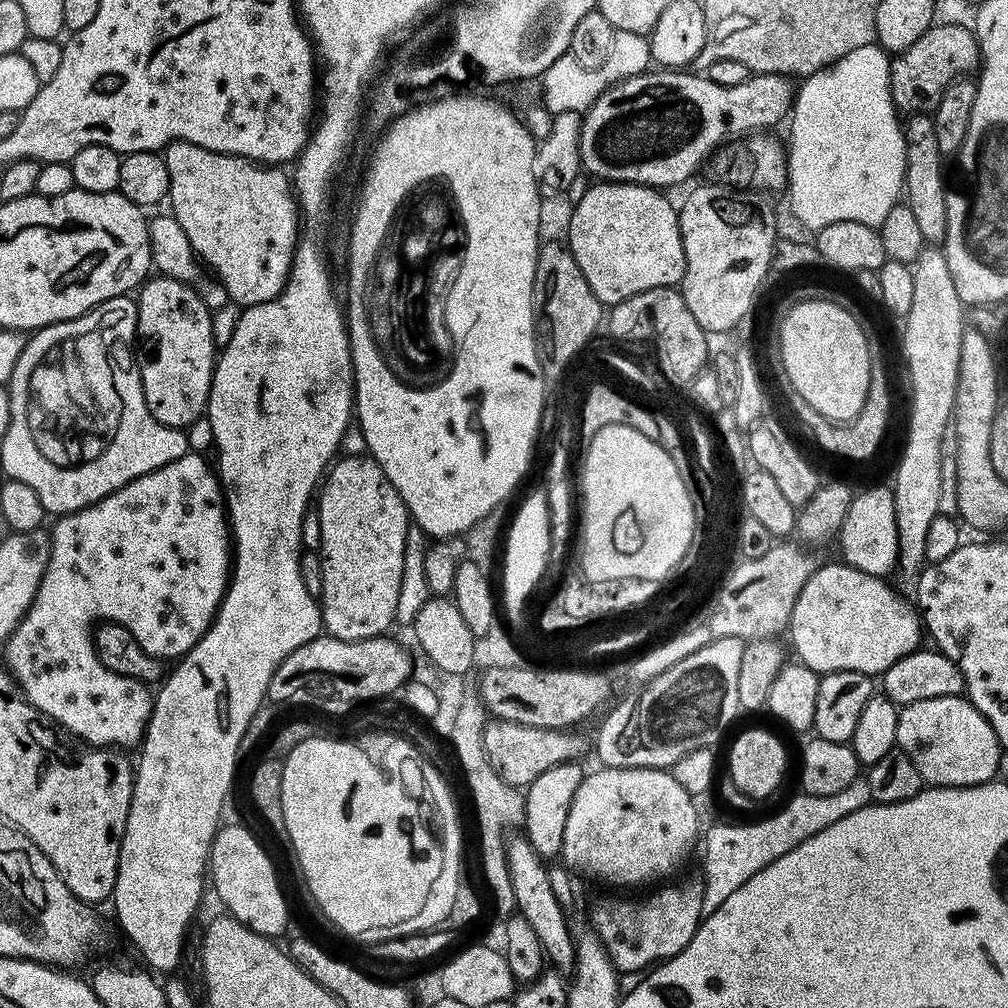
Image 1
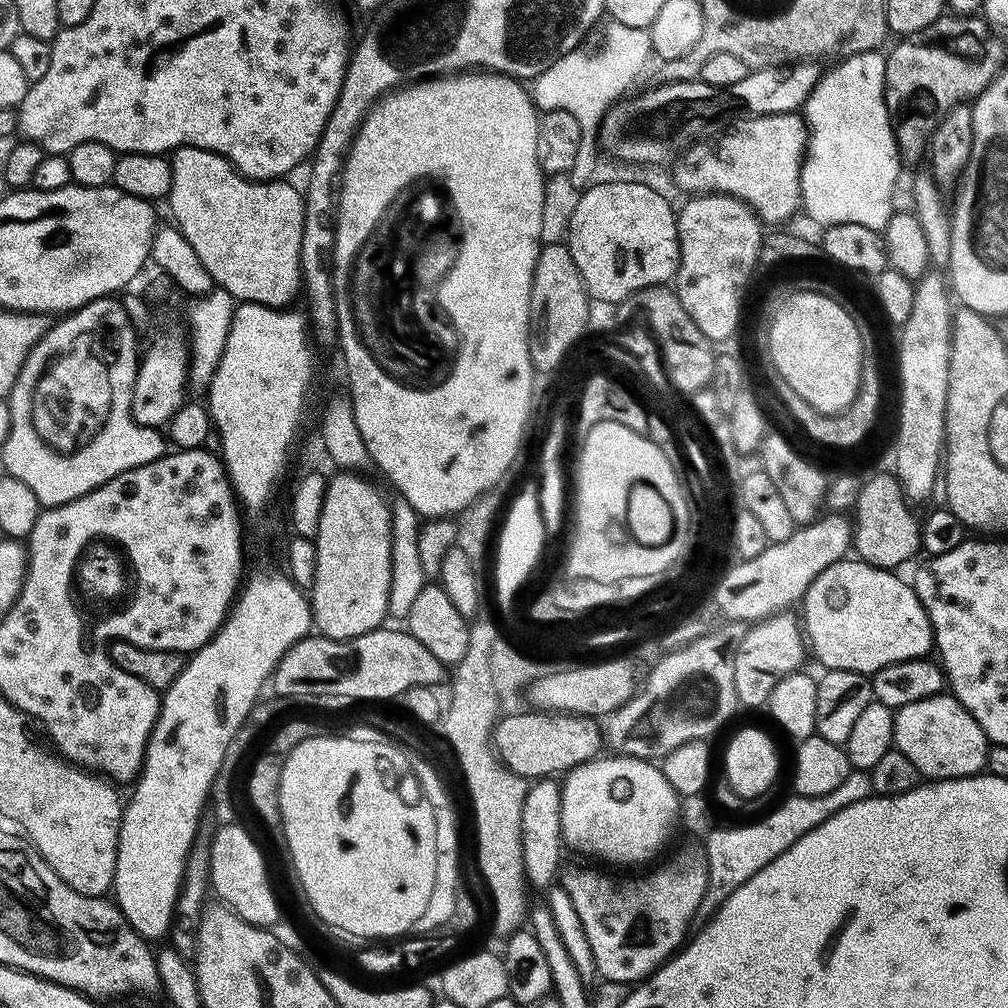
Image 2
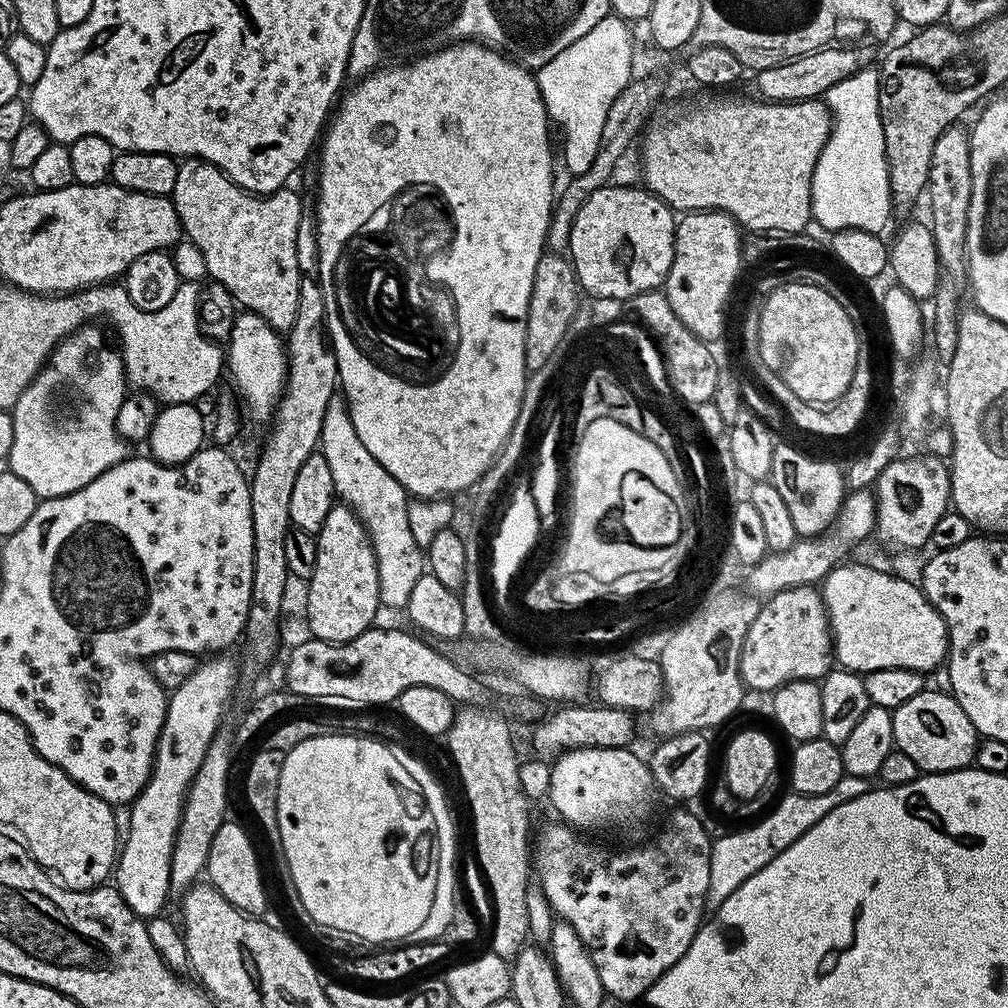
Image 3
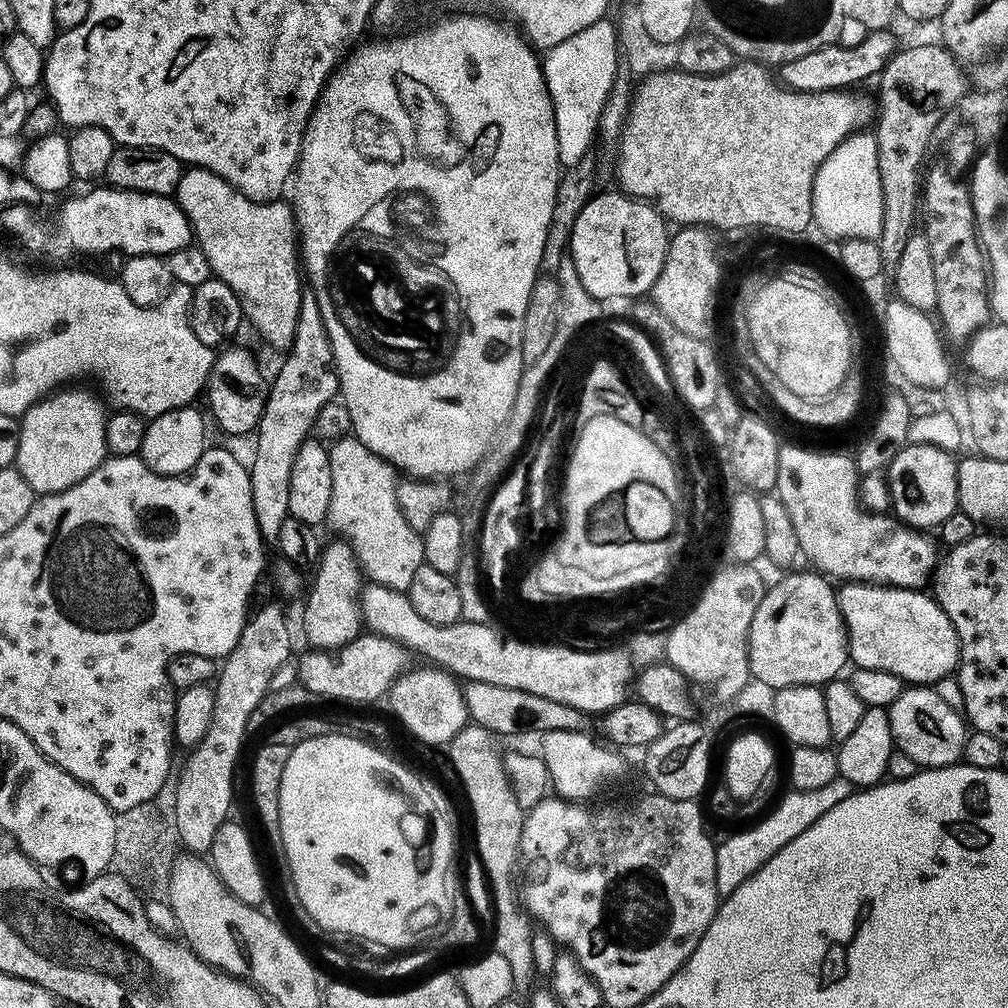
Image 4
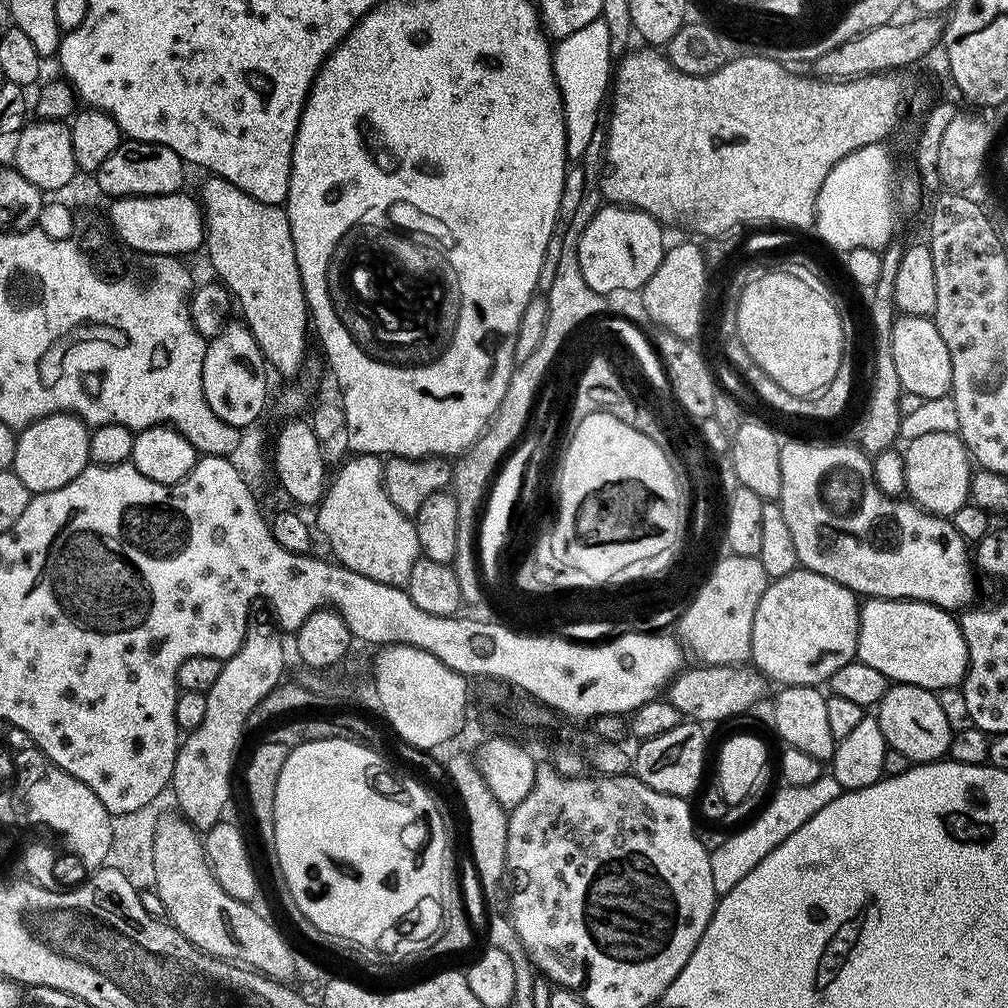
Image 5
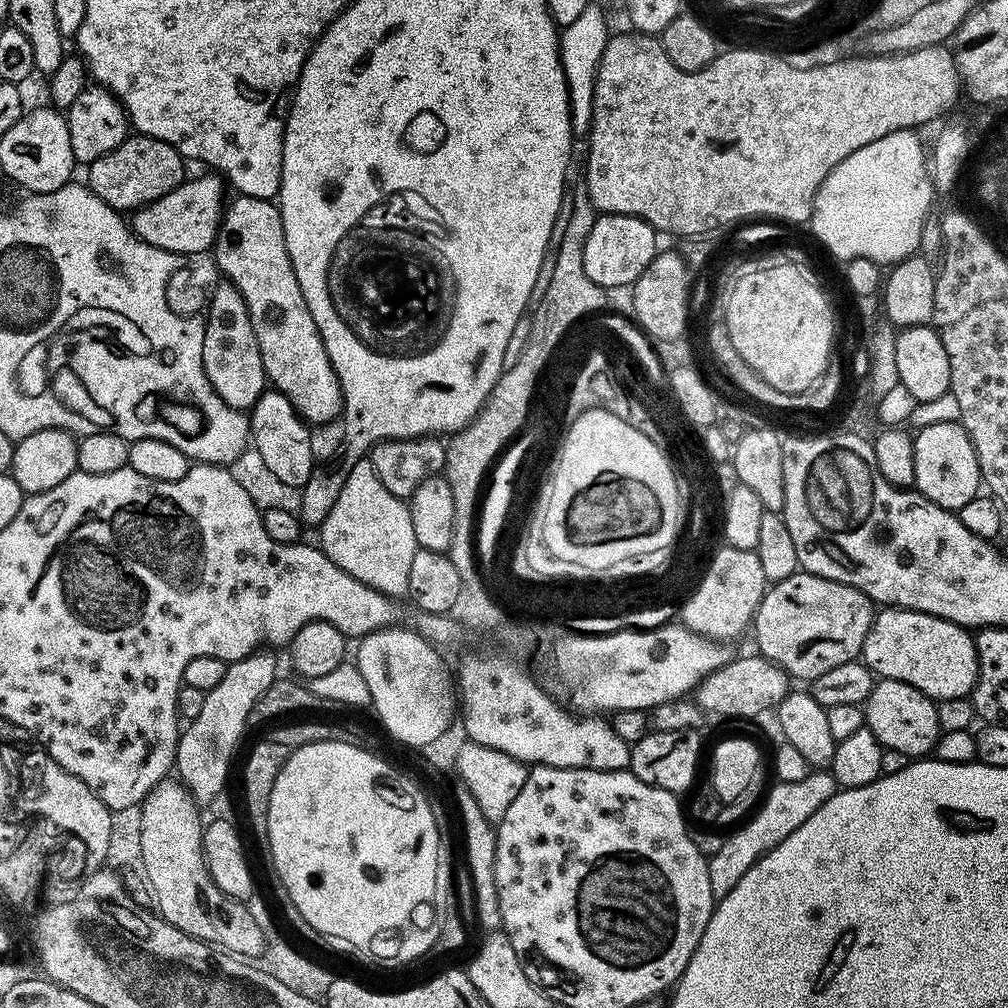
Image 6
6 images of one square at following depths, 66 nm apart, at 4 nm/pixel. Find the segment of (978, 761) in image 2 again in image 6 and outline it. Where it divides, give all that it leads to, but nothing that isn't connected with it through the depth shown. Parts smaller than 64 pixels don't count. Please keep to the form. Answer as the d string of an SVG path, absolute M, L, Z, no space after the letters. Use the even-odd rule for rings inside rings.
M877 679L862 705L864 723L884 749L898 750L909 758L924 758L940 738L940 712L937 701L914 686L897 680Z

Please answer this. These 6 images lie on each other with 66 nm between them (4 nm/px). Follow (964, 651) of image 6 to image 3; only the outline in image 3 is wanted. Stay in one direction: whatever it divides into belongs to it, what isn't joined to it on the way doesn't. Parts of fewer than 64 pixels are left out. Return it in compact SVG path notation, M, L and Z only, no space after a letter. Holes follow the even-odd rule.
M841 563L832 569L822 581L822 595L824 597L824 609L828 615L828 626L832 629L832 650L834 660L841 669L847 669L850 672L863 674L865 672L873 672L874 670L890 670L891 668L901 668L902 670L914 670L915 672L931 673L931 668L936 668L945 663L948 655L948 631L946 630L946 622L938 614L938 610L934 610L932 603L924 597L923 592L915 583L912 584L908 580L903 580L900 576L891 576L888 572L879 572L876 568L871 568L868 564L848 564Z

